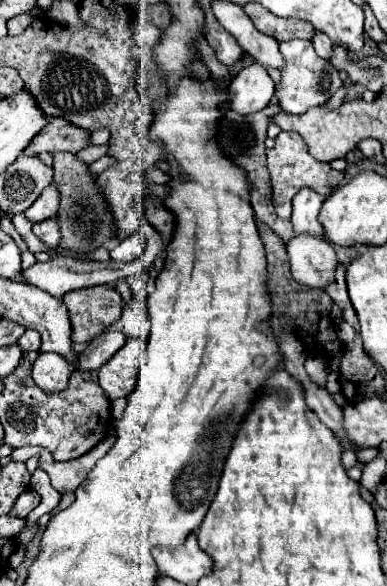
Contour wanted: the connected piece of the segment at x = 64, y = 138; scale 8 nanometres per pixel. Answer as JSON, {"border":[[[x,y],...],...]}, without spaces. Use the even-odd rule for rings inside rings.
{"border":[[[47,117],[47,125],[41,133],[35,135],[31,147],[27,145],[25,155],[39,155],[39,153],[53,153],[53,151],[79,151],[89,145],[89,133],[71,125],[61,117]]]}

